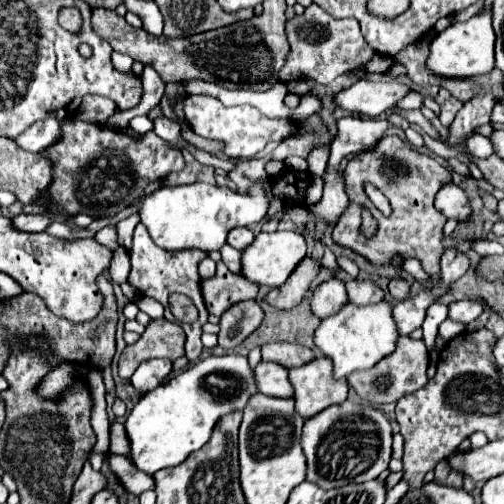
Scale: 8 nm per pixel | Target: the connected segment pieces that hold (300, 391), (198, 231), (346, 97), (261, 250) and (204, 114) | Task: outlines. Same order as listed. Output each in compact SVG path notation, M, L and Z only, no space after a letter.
M315 358L307 366L291 368L289 382L295 390L295 412L305 420L323 408L345 402L349 390L345 378L331 378L331 362L327 358Z
M195 182L155 190L145 198L139 214L157 246L165 250L197 248L203 252L211 252L219 250L225 244L229 230L260 222L265 217L268 206L269 195L261 184L255 184L249 192L239 193L227 186Z
M367 80L355 82L351 88L337 92L335 104L341 110L373 118L395 106L395 102L407 92L409 86L397 84L395 80Z
M287 230L287 232L259 232L255 240L241 252L241 276L259 284L259 286L281 286L289 274L295 270L297 262L303 260L307 254L307 244L301 232Z
M189 96L185 98L185 118L187 124L193 128L195 134L213 138L213 140L223 140L225 142L225 154L229 158L249 158L255 156L265 148L267 142L271 140L283 140L293 134L293 126L287 118L281 120L271 120L263 116L257 108L253 106L223 106L217 98L213 96Z

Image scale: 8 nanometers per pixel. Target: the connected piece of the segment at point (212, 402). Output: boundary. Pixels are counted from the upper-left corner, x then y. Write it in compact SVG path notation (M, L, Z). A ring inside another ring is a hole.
M227 354L221 358L209 356L207 360L197 362L165 382L165 386L141 396L141 400L133 406L125 420L125 432L131 448L129 462L145 474L177 466L187 458L187 454L199 450L207 442L215 422L223 414L243 410L247 398L255 392L253 370L249 368L247 358Z

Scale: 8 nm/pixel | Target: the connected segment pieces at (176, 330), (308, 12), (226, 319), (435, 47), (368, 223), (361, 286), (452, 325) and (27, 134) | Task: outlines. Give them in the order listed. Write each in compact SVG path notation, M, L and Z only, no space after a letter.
M165 318L151 320L141 338L123 350L119 358L119 376L131 378L135 368L149 358L167 358L175 362L181 356L185 356L183 328L177 322L167 322Z
M311 4L309 8L305 8L303 16L295 16L293 20L287 22L287 38L291 44L291 54L289 54L287 66L283 66L283 70L279 72L281 82L311 78L319 84L329 84L337 76L351 70L355 62L365 64L375 54L375 50L371 50L371 46L365 42L359 30L359 22L355 22L355 18L335 20L317 4Z
M243 300L231 306L221 316L221 332L219 332L219 346L231 350L239 346L263 320L263 308L257 300Z
M487 10L485 14L473 16L467 22L455 22L443 32L439 32L429 44L429 56L425 68L431 74L443 78L471 78L479 74L489 74L495 68L493 44L495 44L495 32L491 26L491 10Z
M363 208L363 218L365 218L365 222L363 222L363 234L367 234L369 238L371 236L375 236L377 234L377 220L373 218L373 214L367 210L367 208Z
M351 280L347 284L347 296L349 302L355 306L365 306L365 304L377 304L383 300L383 290L373 284L371 280Z
M445 320L441 326L439 326L439 336L445 340L445 342L449 342L451 338L455 338L457 334L461 334L465 330L465 326L463 324L457 324L457 322L451 322L451 320Z
M51 116L31 124L29 130L25 130L15 138L15 144L27 152L39 152L47 148L51 142L55 142L57 134L59 134L59 124L57 124L57 118Z

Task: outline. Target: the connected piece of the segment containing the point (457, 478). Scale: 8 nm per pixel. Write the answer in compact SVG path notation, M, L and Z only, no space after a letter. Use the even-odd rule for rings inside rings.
M445 460L439 462L439 466L435 466L435 482L451 488L463 488L463 476L459 472L453 472Z

